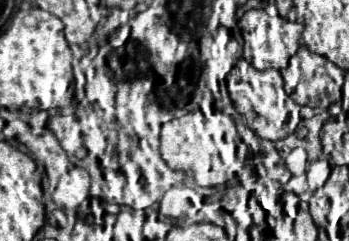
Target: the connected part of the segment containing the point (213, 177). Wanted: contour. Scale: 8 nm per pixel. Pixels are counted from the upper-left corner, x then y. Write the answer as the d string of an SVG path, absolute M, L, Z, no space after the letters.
M200 110L188 112L182 118L174 118L162 124L160 134L160 154L172 170L192 174L198 186L218 186L226 184L226 166L222 164L212 136L204 128L204 116Z

